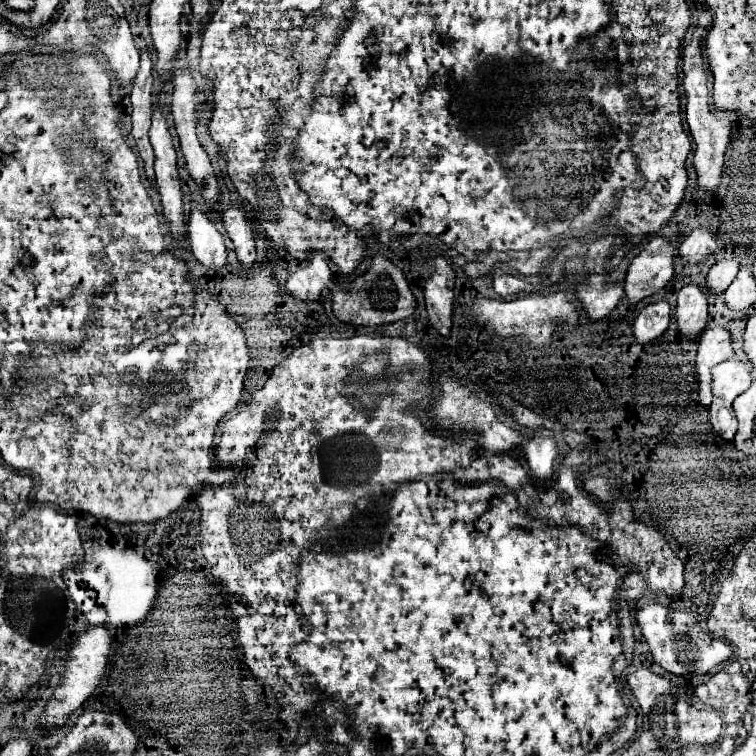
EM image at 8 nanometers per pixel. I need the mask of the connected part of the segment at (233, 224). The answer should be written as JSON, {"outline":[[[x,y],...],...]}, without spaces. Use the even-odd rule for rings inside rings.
{"outline":[[[230,203],[226,207],[226,211],[222,213],[222,223],[224,223],[228,237],[234,243],[234,251],[236,251],[240,263],[244,263],[244,267],[252,267],[252,263],[256,259],[256,249],[254,249],[254,233],[250,229],[246,215]]]}

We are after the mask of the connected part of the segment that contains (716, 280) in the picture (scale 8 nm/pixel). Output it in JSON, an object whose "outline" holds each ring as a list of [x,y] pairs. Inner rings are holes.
{"outline":[[[722,257],[718,259],[706,277],[706,285],[714,291],[714,293],[724,293],[726,287],[734,281],[736,273],[738,273],[738,261],[734,257]]]}

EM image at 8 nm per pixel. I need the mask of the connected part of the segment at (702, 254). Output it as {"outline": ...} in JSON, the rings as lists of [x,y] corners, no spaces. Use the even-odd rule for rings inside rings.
{"outline":[[[696,227],[680,245],[680,255],[692,263],[704,261],[714,251],[716,251],[716,237],[706,227]]]}

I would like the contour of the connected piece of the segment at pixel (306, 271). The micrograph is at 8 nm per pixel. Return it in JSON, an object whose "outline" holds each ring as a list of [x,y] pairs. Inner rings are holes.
{"outline":[[[314,251],[304,259],[300,269],[294,271],[286,281],[286,291],[290,291],[294,297],[302,301],[314,301],[320,297],[320,293],[326,289],[326,285],[332,279],[332,271],[320,251]]]}

